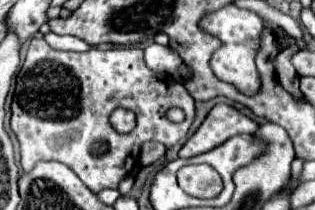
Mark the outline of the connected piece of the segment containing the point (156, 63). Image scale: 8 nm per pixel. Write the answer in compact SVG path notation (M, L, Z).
M150 43L144 49L144 59L150 69L154 69L158 73L168 73L168 75L174 75L182 65L178 53L172 47L164 47L158 43Z

